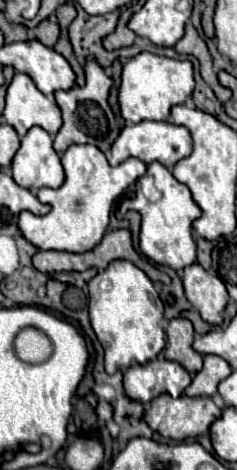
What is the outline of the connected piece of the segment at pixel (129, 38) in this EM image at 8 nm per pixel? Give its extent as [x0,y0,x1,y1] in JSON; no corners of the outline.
[103,23,135,51]

